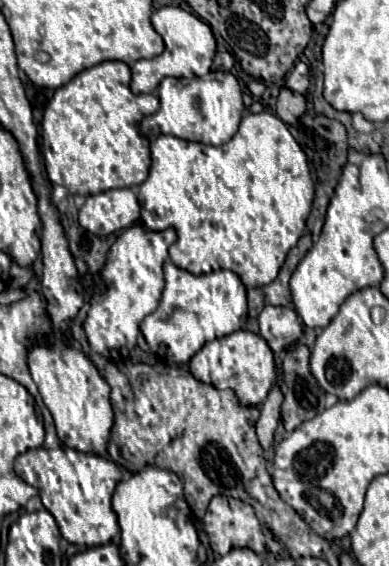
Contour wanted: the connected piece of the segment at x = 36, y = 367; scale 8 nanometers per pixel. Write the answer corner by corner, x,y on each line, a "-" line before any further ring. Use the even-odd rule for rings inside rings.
53,340
51,346
35,346
29,350
29,370
55,420
59,440
73,450
105,456
113,426
109,384
99,376
89,358
73,344
65,346

